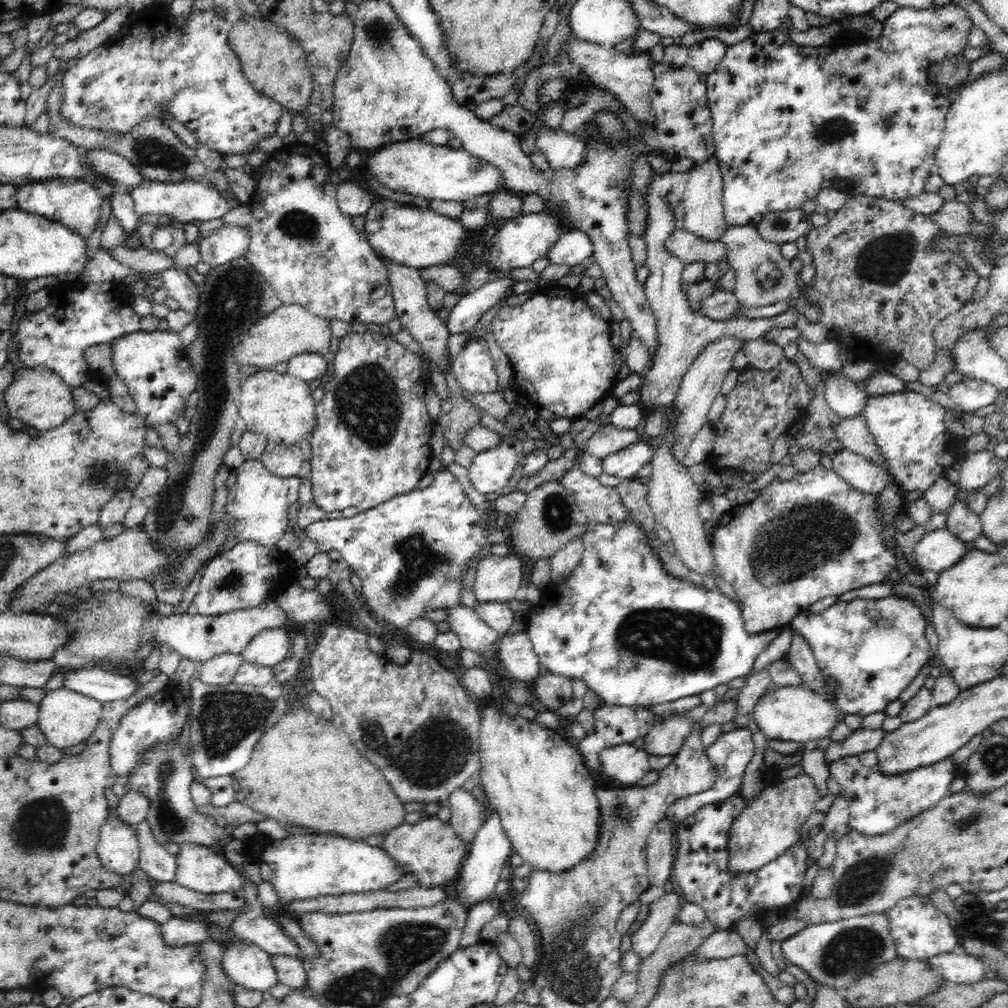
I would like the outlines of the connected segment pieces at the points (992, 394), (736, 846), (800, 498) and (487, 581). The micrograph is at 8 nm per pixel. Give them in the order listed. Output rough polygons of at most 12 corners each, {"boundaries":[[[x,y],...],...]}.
{"boundaries":[[[966,377],[948,395],[965,414],[994,403],[993,384]],[[808,774],[765,784],[729,830],[729,872],[798,842],[818,801]],[[821,464],[717,521],[748,634],[886,581],[876,495]],[[486,555],[476,562],[478,602],[522,596],[522,558]]]}

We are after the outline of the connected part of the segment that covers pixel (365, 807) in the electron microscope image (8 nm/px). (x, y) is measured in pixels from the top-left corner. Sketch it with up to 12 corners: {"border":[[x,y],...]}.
{"border":[[286,712],[236,801],[350,839],[404,803],[332,721]]}

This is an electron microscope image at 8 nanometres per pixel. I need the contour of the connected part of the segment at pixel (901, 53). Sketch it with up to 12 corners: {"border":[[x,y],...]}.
{"border":[[956,3],[707,74],[728,226],[925,192]]}

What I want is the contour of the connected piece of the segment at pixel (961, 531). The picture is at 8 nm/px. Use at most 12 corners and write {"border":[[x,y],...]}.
{"border":[[956,500],[945,513],[945,528],[972,542],[982,534],[979,515]]}

